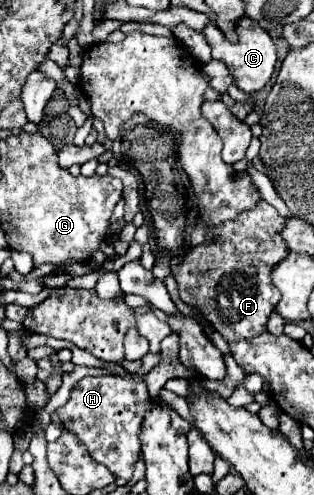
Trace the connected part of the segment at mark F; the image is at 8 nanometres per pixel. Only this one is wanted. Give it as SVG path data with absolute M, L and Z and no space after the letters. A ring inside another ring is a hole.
M259 201L255 209L217 225L213 239L191 247L177 265L171 265L181 301L199 309L229 343L263 333L269 313L281 301L281 293L271 281L271 269L289 253L287 243L279 237L283 221L275 207Z

